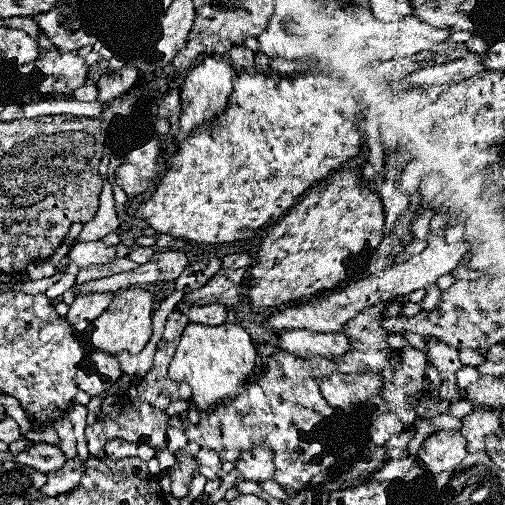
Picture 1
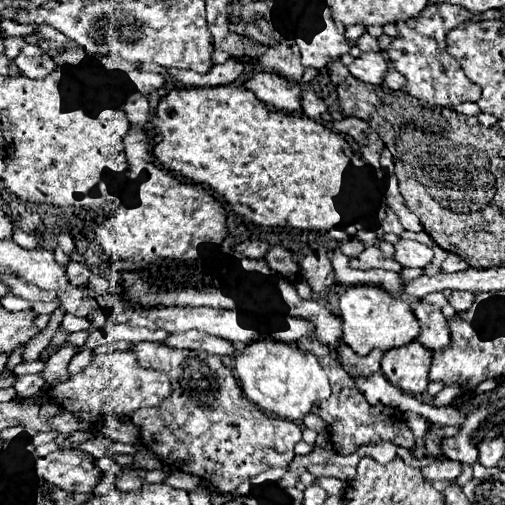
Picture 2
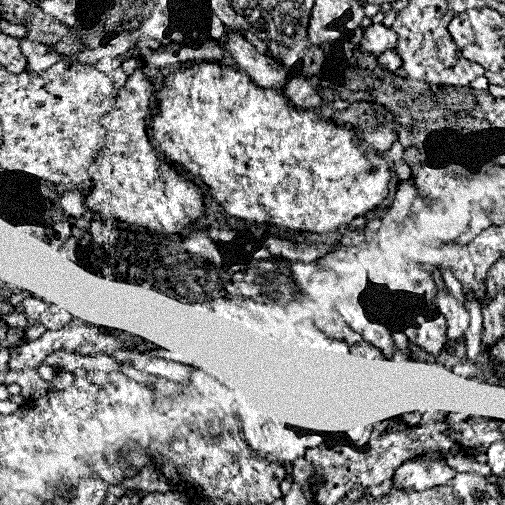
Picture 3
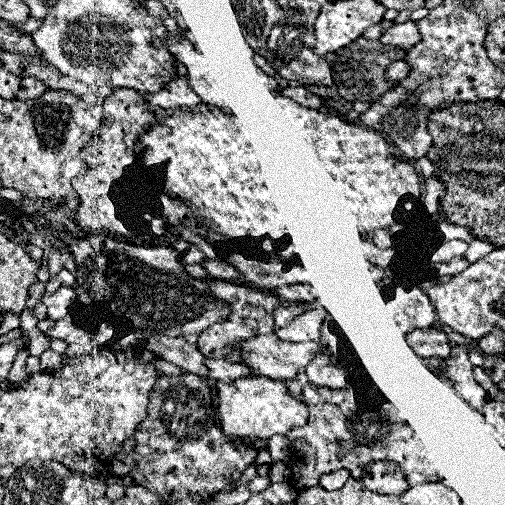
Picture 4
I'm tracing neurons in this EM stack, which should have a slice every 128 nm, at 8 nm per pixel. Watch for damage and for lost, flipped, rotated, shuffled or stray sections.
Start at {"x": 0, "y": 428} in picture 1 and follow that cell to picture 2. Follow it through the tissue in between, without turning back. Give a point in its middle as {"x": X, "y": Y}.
{"x": 490, "y": 454}

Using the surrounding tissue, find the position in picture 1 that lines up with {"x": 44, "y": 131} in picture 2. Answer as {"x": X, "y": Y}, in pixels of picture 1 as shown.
{"x": 466, "y": 136}

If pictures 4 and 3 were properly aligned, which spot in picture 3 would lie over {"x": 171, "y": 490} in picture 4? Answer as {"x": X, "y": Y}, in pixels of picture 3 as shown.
{"x": 197, "y": 493}

